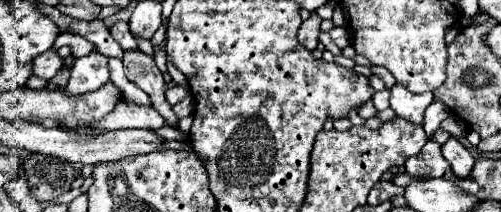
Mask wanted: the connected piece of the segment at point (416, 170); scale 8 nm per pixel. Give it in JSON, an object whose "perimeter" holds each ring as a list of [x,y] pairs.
{"perimeter":[[[429,140],[423,150],[405,162],[405,170],[411,176],[423,178],[445,178],[457,180],[449,168],[449,162],[441,154],[441,146],[435,140]]]}

